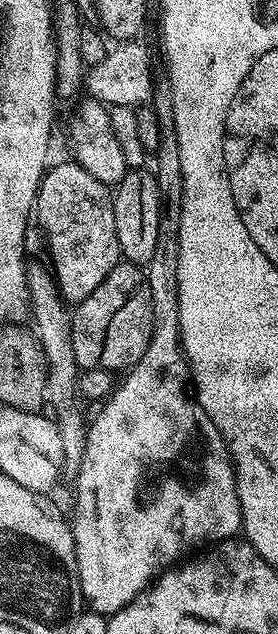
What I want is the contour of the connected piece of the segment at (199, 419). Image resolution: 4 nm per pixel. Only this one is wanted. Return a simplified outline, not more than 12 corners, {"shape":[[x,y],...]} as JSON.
{"shape":[[155,78],[154,332],[86,428],[85,606],[242,530],[178,333],[184,173]]}

